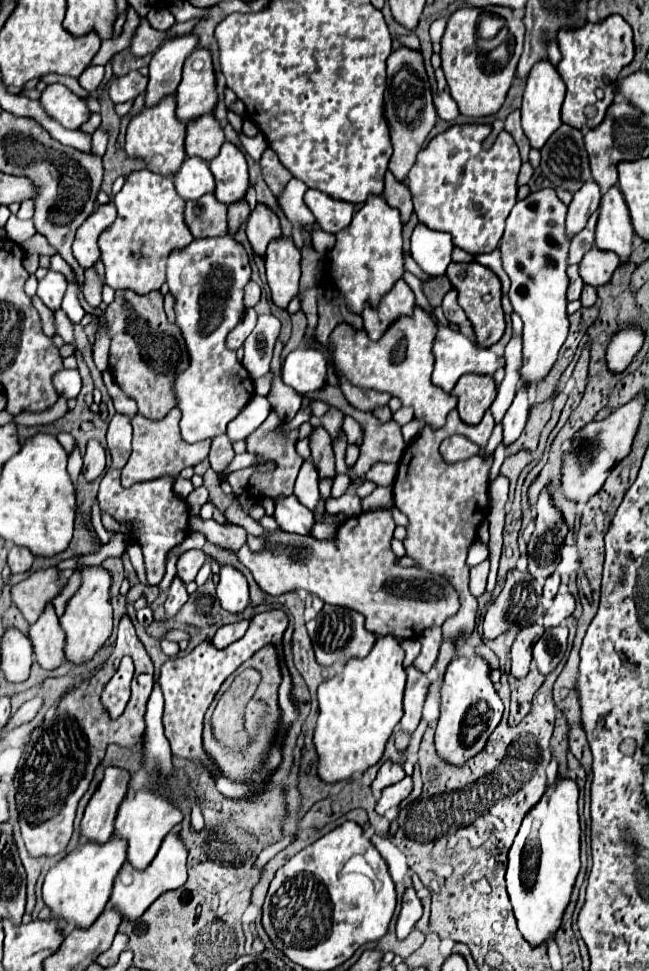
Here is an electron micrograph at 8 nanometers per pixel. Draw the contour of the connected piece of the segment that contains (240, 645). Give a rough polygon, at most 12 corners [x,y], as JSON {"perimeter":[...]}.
{"perimeter":[[268,610],[226,650],[202,642],[162,666],[164,734],[178,758],[212,764],[204,714],[254,652],[282,652],[288,616]]}

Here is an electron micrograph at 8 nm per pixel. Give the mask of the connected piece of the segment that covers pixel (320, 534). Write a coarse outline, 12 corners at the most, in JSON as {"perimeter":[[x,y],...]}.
{"perimeter":[[314,524],[312,532],[318,540],[334,540],[336,526]]}

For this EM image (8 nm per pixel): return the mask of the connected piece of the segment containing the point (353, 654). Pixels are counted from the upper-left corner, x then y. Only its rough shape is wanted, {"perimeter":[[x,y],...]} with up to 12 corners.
{"perimeter":[[326,604],[306,624],[316,662],[364,658],[364,616]]}

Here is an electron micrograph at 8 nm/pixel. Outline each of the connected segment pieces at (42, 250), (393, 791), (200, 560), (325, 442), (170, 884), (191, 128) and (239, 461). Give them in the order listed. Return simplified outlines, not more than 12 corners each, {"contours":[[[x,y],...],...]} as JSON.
{"contours":[[[38,232],[24,242],[27,254],[52,256],[57,251]],[[412,778],[384,788],[376,812],[396,808],[410,792]],[[188,550],[178,560],[178,578],[190,584],[204,566],[202,550]],[[330,434],[310,436],[312,464],[320,480],[336,476]],[[168,834],[156,858],[120,868],[110,902],[128,920],[140,918],[164,892],[186,882],[178,834]],[[214,114],[188,122],[186,154],[212,160],[224,144]],[[248,452],[236,454],[218,478],[226,478],[236,470],[254,464],[254,456]]]}

